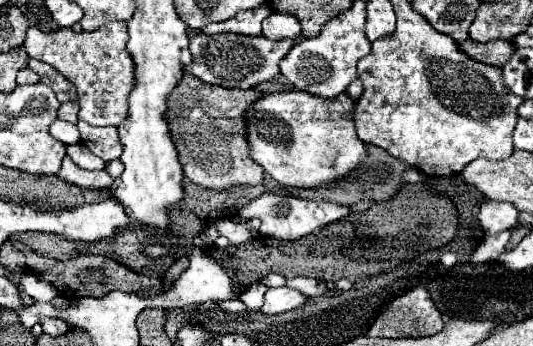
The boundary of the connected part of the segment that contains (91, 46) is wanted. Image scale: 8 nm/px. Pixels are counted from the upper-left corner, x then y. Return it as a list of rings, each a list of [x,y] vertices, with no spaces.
[[[113,21],[91,33],[75,33],[73,29],[59,29],[43,33],[37,27],[27,31],[23,43],[31,59],[49,63],[63,73],[79,91],[79,119],[89,125],[113,125],[119,127],[127,117],[127,97],[135,83],[135,63],[127,53],[127,23]]]

